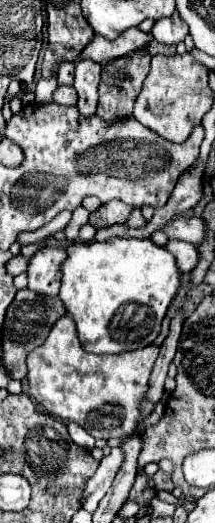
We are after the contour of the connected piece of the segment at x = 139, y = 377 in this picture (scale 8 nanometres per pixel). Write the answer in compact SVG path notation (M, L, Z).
M65 314L55 322L47 340L27 356L29 390L35 402L51 416L77 422L93 438L123 438L135 430L139 402L147 392L157 354L157 346L111 356L89 354L81 348L73 318Z

